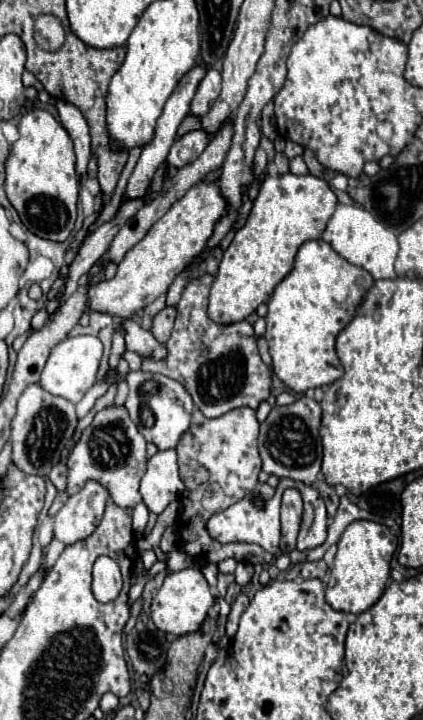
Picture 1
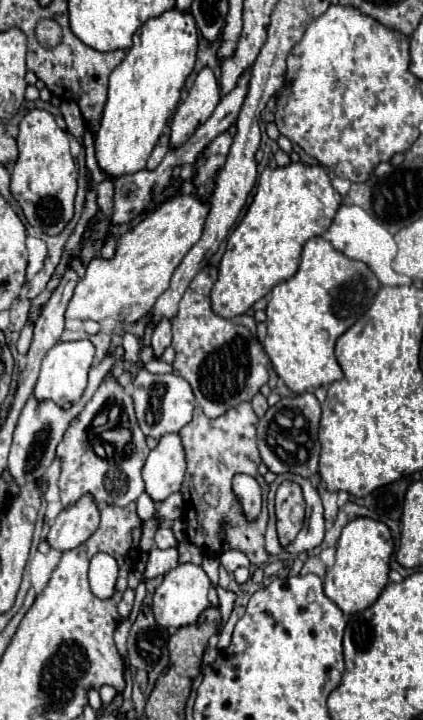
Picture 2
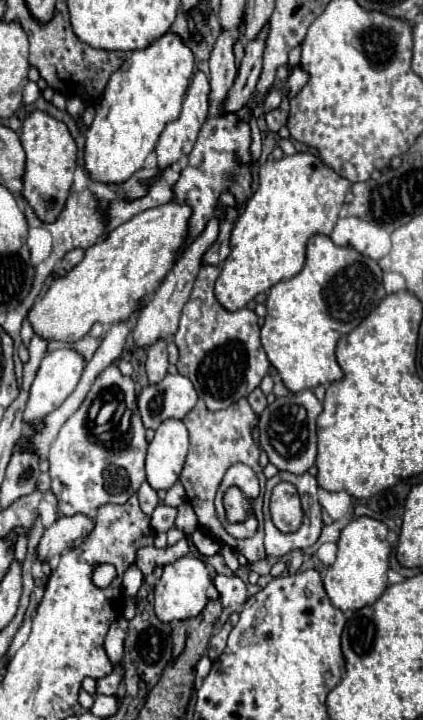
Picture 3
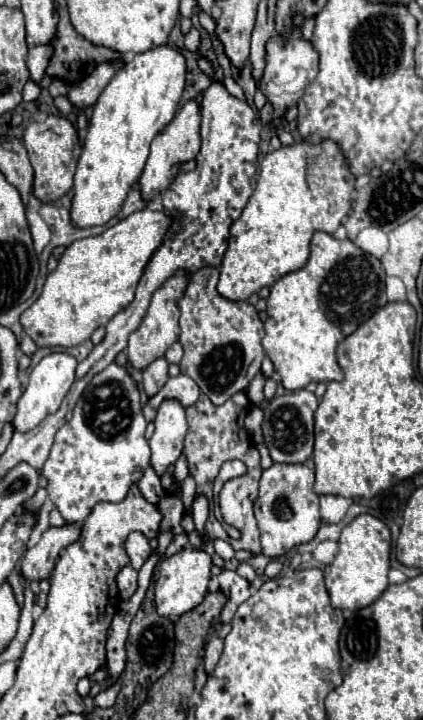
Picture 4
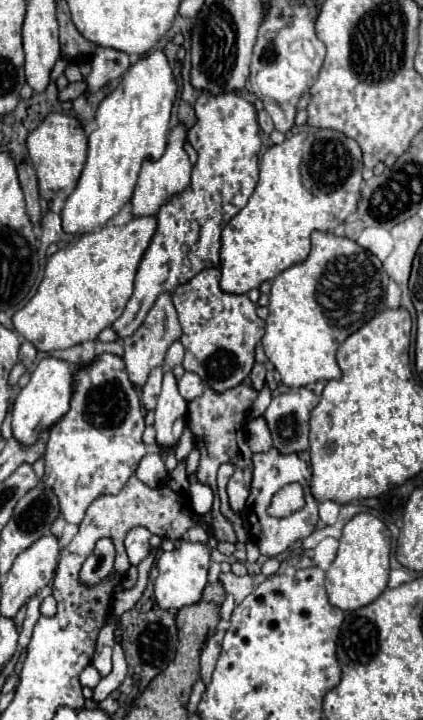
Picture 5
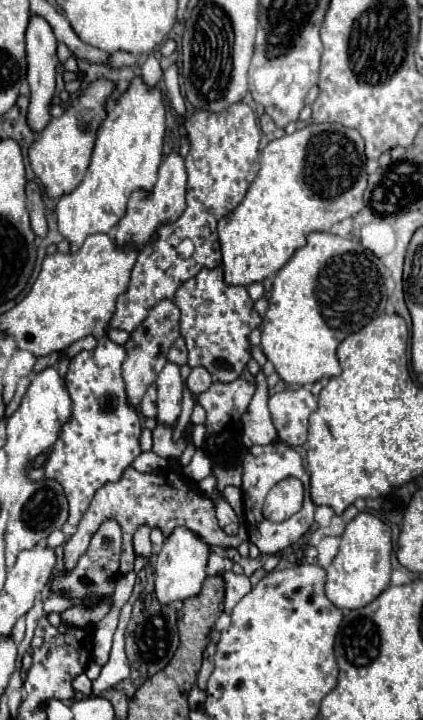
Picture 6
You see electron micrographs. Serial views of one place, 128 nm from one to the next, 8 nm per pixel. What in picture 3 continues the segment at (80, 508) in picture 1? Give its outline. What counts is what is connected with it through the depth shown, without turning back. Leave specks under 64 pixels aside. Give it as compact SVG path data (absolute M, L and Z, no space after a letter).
M60 516L50 528L46 528L38 546L38 558L50 560L54 554L62 554L74 546L80 546L92 528L94 520L90 516Z

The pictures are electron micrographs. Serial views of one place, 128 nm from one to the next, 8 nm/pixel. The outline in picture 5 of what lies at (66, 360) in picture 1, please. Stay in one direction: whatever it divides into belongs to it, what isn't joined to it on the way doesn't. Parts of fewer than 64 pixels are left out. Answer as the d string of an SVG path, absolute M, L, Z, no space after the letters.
M44 358L30 374L30 382L20 390L12 410L12 432L22 444L34 444L38 434L60 420L70 408L72 396L72 366L60 358Z

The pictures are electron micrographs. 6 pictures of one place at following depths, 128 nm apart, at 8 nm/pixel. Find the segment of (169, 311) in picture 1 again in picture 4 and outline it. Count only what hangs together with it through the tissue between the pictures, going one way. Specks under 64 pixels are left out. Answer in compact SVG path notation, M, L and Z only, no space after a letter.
M164 356L156 358L144 368L144 390L148 396L154 396L164 386L166 380L168 380L168 362Z

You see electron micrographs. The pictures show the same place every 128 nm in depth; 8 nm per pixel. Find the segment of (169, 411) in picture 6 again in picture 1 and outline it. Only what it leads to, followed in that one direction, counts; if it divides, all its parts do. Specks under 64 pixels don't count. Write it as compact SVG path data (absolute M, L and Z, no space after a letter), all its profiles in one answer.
M174 450L156 452L148 460L148 470L140 484L142 502L148 506L150 512L162 514L166 506L178 498L180 490L184 490L184 484L178 476L176 452Z

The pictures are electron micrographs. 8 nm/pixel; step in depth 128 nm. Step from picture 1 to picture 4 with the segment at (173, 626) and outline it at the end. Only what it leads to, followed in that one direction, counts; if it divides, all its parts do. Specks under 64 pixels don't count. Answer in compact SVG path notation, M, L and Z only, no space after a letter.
M184 548L182 552L178 552L170 558L164 558L158 564L158 580L154 584L156 612L166 618L178 618L178 616L194 610L208 594L210 568L212 568L212 560L200 548Z

